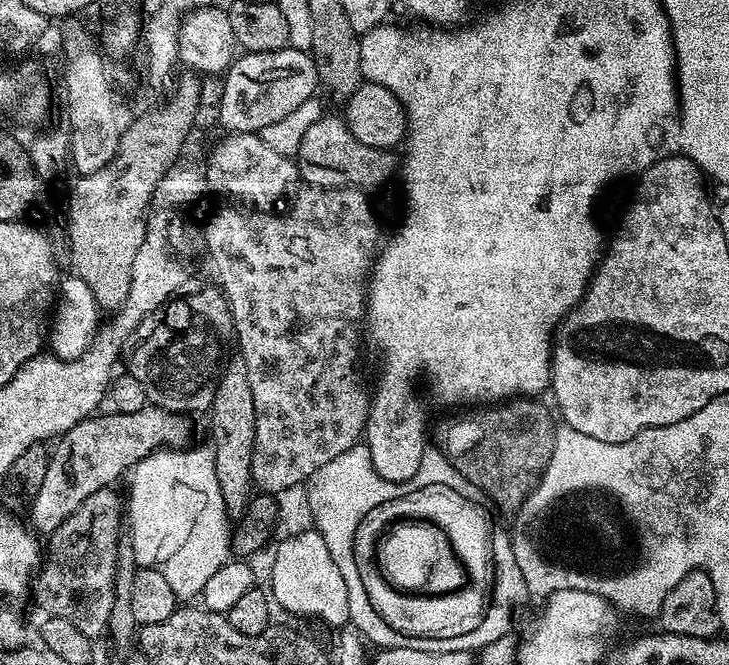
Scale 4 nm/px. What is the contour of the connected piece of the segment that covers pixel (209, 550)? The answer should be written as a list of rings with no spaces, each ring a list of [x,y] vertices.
[[[211,447],[187,450],[161,450],[139,460],[131,469],[132,497],[126,500],[126,528],[132,531],[132,552],[141,568],[153,568],[166,578],[170,590],[181,601],[199,597],[206,582],[230,559],[230,517],[224,507],[222,490],[218,490],[218,474],[214,470]]]

